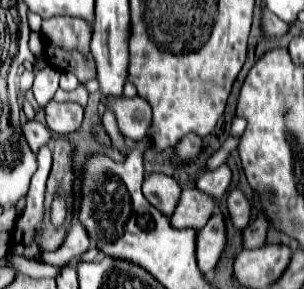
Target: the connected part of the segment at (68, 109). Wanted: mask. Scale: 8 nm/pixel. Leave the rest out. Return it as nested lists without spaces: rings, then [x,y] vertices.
[[[49,102],[45,106],[47,126],[55,134],[69,134],[83,122],[83,106],[77,102]]]

